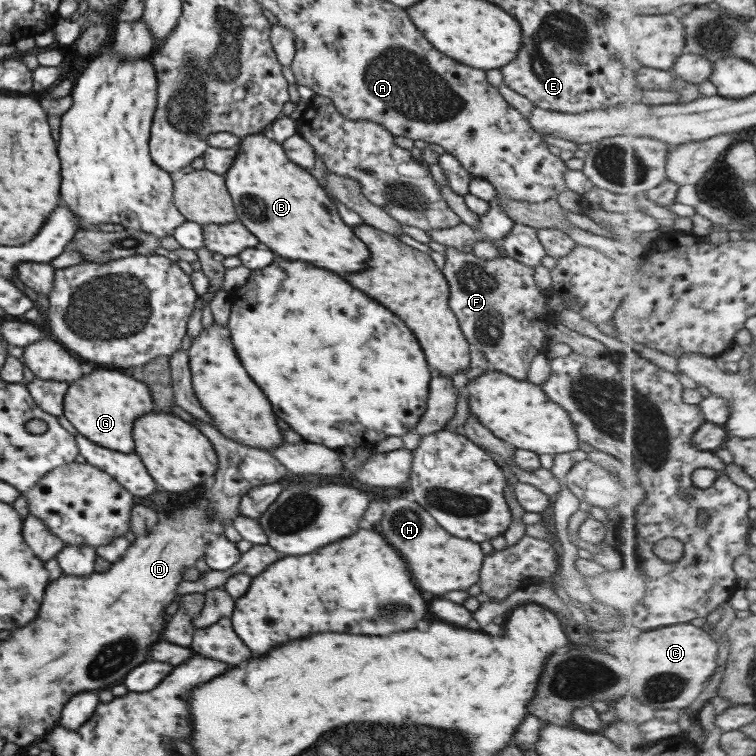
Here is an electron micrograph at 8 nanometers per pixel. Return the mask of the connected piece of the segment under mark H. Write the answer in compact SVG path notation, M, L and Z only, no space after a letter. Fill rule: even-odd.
M404 493L387 502L379 520L379 534L401 554L415 586L423 592L445 594L451 590L465 590L477 582L483 558L479 546L449 536L417 502L406 499Z

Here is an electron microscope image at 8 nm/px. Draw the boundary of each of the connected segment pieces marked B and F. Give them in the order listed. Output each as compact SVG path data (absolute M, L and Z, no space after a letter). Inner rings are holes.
M261 133L242 137L223 180L239 214L236 220L277 256L309 262L331 272L359 272L357 268L367 262L367 248L339 220L331 197L325 195L311 173L286 158L277 141Z
M445 246L445 256L444 257L444 265L443 269L440 271L442 276L446 280L446 284L448 285L448 307L451 309L451 312L455 315L455 319L457 320L457 324L464 336L464 339L471 344L475 350L479 350L481 354L486 358L488 368L502 372L507 376L513 377L515 380L525 380L527 381L527 369L529 368L529 362L533 360L533 356L537 356L539 352L545 352L547 345L546 343L546 335L545 331L547 327L551 326L552 321L557 321L556 317L552 317L552 313L547 310L545 299L547 297L547 293L541 292L537 286L535 286L535 282L533 281L534 268L529 268L529 266L523 266L523 264L519 264L519 262L515 260L511 260L508 257L500 257L495 258L494 260L481 260L472 252L459 250L454 247Z

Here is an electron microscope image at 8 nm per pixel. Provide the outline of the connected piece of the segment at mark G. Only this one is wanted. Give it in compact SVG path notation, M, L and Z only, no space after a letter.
M102 367L91 374L80 376L76 382L69 383L65 395L62 398L62 415L71 423L75 430L87 440L117 452L131 452L133 440L131 440L131 424L137 416L147 414L153 410L152 398L147 385L140 380L127 376L119 369Z

